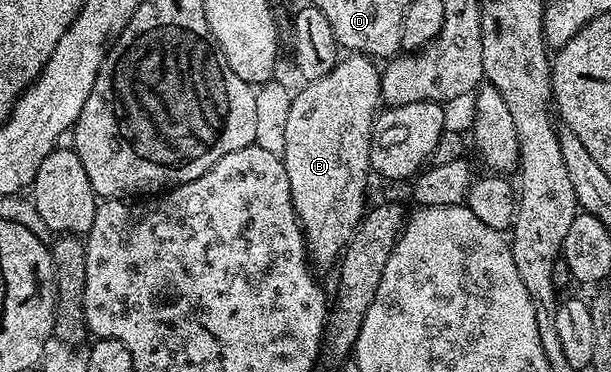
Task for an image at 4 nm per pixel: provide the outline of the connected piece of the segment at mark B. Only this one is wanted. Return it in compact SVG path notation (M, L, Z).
M364 55L342 56L337 66L323 75L323 79L302 84L302 89L293 93L291 112L287 115L287 131L283 131L283 160L287 183L291 183L291 203L305 235L309 260L314 266L338 264L345 251L345 244L367 212L365 188L369 185L369 177L371 178L371 135L375 114L382 104L381 69L373 65L376 64Z

